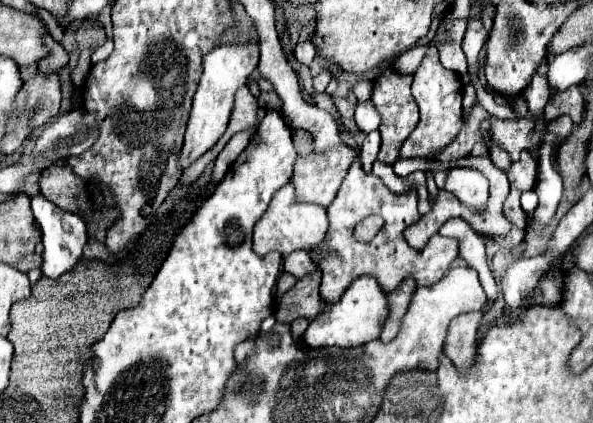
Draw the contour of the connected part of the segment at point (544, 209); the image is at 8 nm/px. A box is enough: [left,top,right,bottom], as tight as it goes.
[531,144,563,226]

